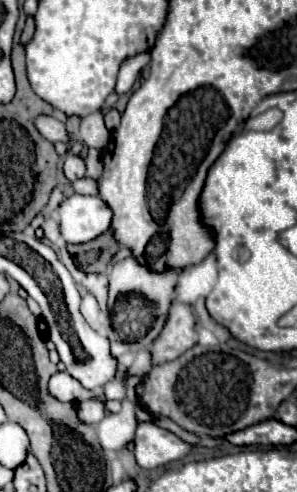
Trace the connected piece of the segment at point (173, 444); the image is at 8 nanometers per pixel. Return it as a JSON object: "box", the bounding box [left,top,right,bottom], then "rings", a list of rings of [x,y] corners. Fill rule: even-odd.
{"box":[133,422,189,468],"rings":[[[141,422],[133,438],[133,454],[141,468],[159,468],[173,460],[181,460],[189,452],[189,444],[179,440],[169,430],[153,422]]]}

